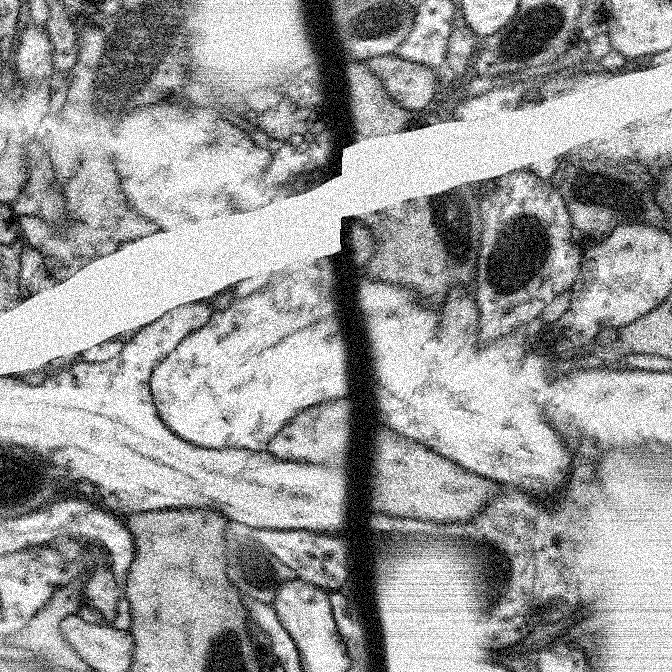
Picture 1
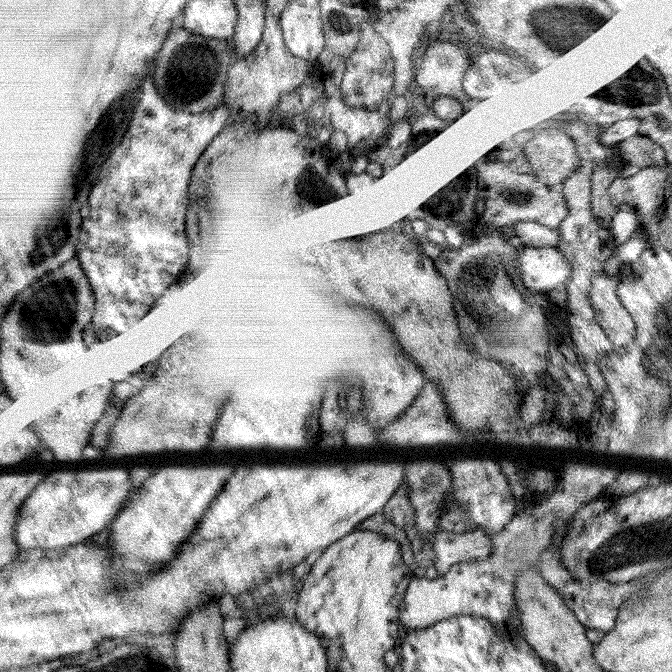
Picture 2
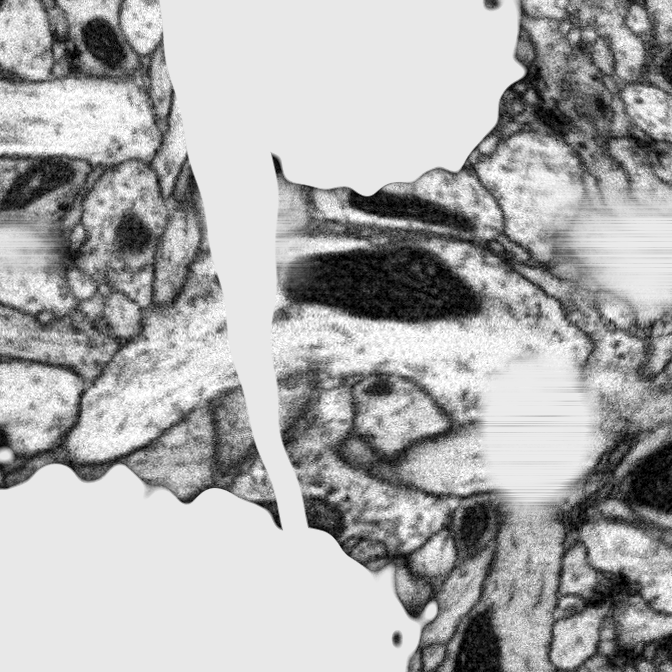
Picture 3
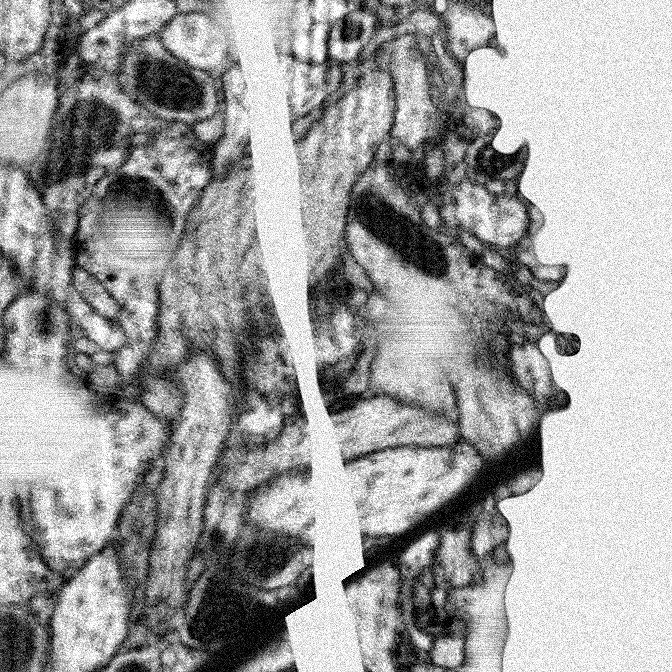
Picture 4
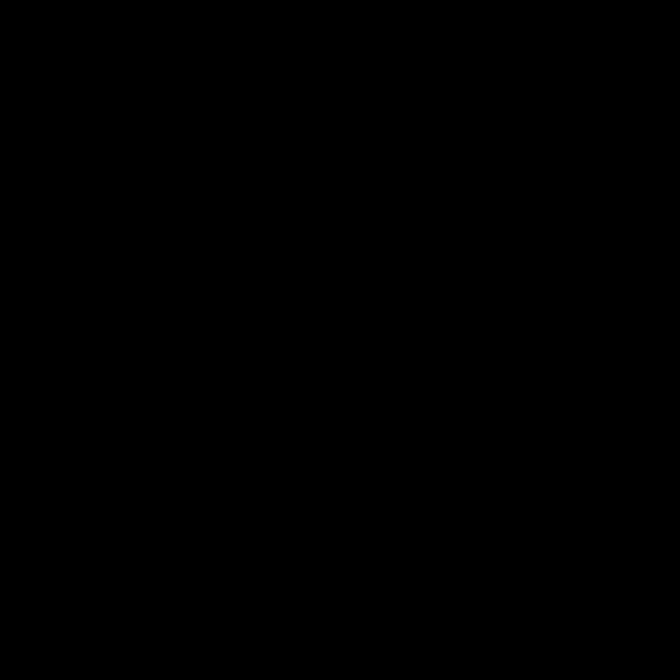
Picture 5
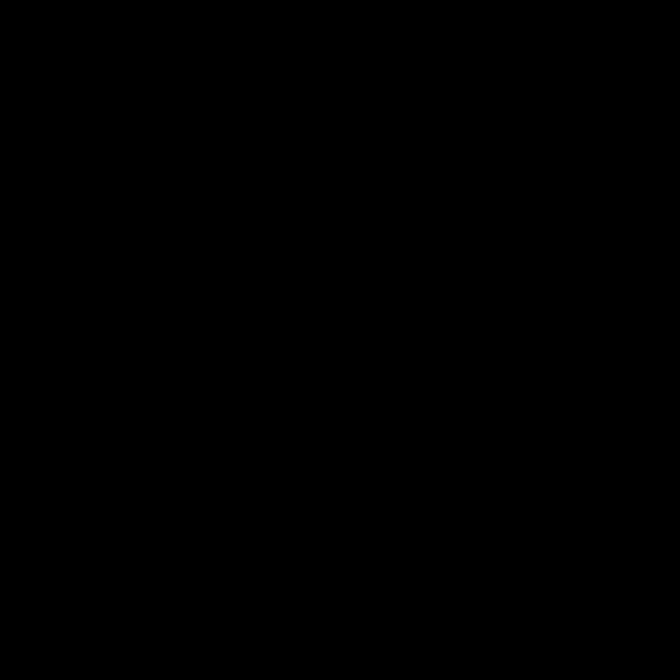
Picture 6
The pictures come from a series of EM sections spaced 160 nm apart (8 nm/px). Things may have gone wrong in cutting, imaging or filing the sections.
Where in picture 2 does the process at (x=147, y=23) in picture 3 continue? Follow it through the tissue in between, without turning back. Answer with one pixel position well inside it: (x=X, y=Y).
(x=213, y=12)

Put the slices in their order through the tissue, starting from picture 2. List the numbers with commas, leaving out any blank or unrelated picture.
2, 4, 1, 3

